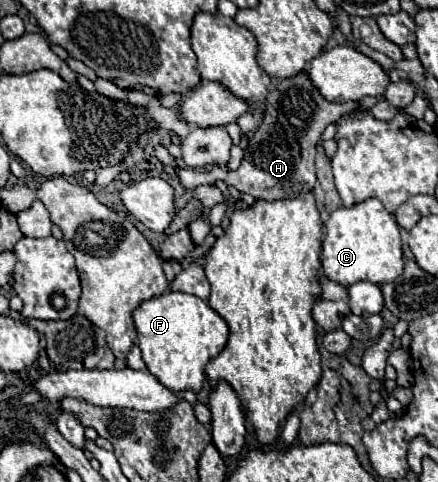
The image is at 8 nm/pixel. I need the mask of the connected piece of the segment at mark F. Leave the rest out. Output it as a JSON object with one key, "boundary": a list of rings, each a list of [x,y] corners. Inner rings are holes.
{"boundary":[[[172,290],[142,302],[138,308],[134,308],[132,316],[138,330],[138,346],[142,350],[142,360],[146,362],[146,368],[156,374],[156,378],[160,378],[164,386],[176,392],[200,392],[206,382],[204,366],[226,346],[230,334],[224,318],[216,314],[204,300]]]}

